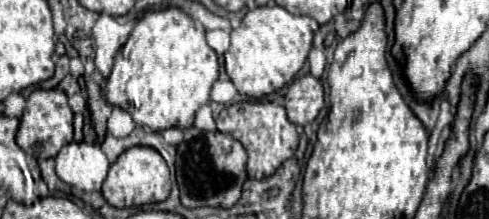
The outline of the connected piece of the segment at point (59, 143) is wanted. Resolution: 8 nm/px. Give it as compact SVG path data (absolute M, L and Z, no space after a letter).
M52 88L52 90L34 90L28 100L26 100L26 108L24 108L24 116L20 118L20 128L16 134L16 142L18 146L34 156L34 158L54 158L62 146L72 142L72 110L68 106L68 98L60 88Z

